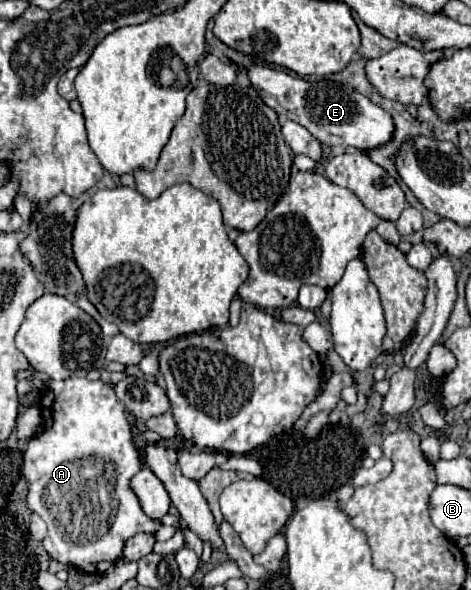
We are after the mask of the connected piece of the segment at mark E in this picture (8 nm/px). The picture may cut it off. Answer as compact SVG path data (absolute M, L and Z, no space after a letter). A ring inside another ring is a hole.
M246 64L244 72L248 74L252 86L258 92L262 92L264 96L276 98L276 102L270 102L270 104L274 106L280 118L302 124L322 144L328 144L328 146L342 144L358 150L370 150L392 138L394 122L390 114L384 112L380 106L372 104L364 94L360 94L352 86L346 86L340 82L328 82L328 80L306 80L290 72L262 66L262 64Z

